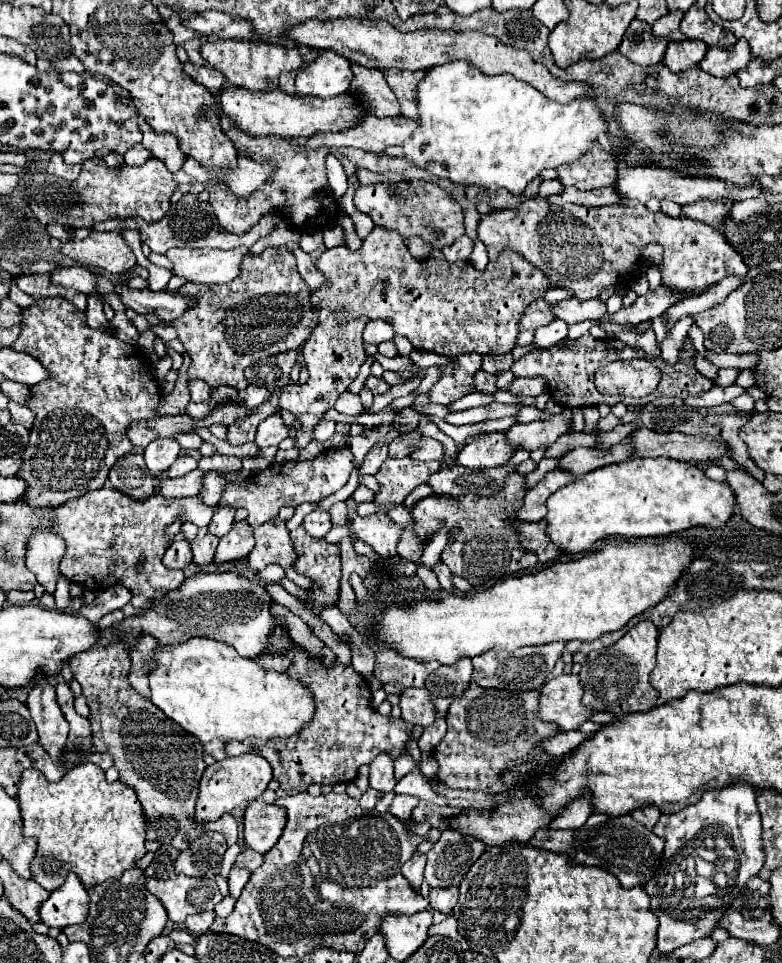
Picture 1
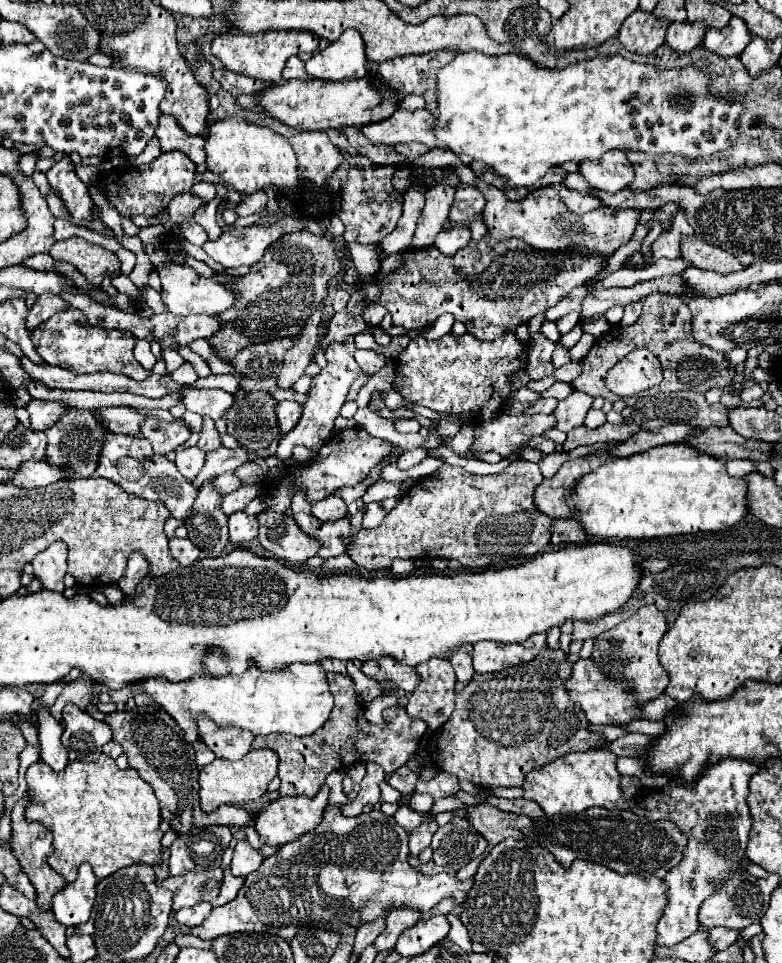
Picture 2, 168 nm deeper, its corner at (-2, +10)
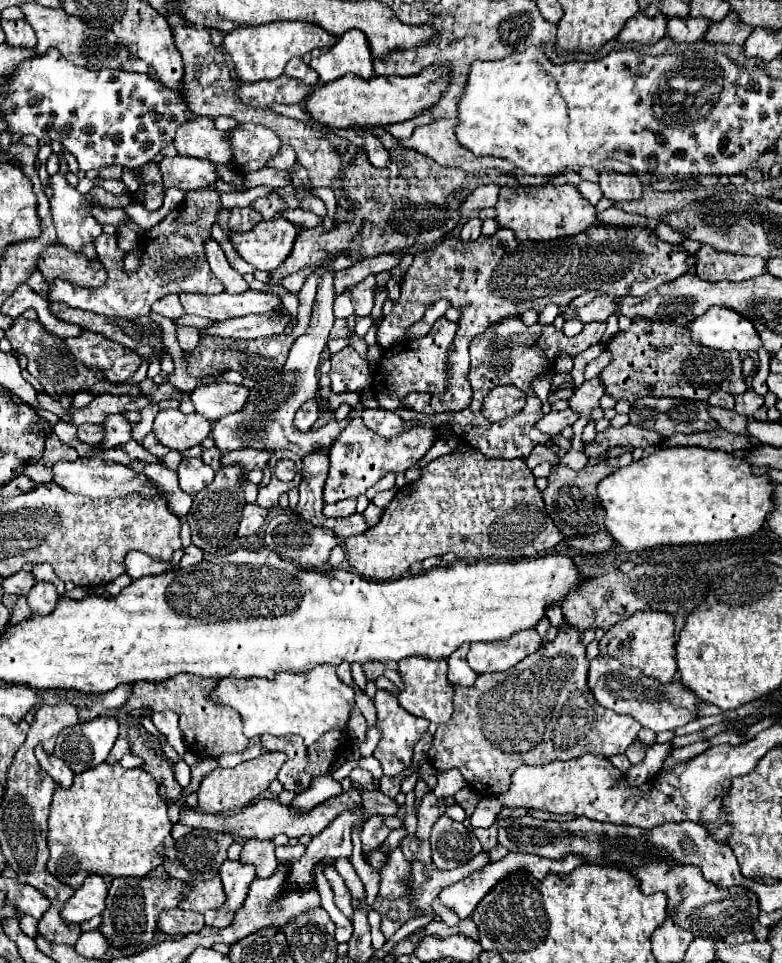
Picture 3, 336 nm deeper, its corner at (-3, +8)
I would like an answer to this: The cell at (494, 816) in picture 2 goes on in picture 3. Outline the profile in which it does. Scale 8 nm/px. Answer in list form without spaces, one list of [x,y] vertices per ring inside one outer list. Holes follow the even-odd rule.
[[[497,824],[489,826],[487,830],[485,830],[485,828],[475,828],[473,832],[475,832],[475,836],[479,838],[479,842],[483,844],[485,852],[489,852],[491,848],[495,848],[495,846],[499,844],[499,842],[497,842]]]

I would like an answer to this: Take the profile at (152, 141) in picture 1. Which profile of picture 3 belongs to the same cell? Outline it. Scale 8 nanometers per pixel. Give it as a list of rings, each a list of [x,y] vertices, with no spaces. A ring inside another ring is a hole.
[[[191,116],[177,128],[173,144],[181,156],[193,156],[211,160],[215,164],[231,162],[231,148],[227,148],[227,138],[215,128],[213,118]]]

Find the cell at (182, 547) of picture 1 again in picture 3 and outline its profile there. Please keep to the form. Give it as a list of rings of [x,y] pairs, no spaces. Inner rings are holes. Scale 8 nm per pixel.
[[[191,544],[191,546],[185,548],[185,554],[183,554],[181,562],[179,562],[179,568],[189,568],[193,564],[199,564],[201,560],[203,560],[203,552],[197,546]]]

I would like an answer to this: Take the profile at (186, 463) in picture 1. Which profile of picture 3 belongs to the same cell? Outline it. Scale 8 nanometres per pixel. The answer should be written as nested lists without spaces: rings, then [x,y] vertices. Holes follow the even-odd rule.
[[[183,458],[177,472],[179,484],[187,494],[197,494],[199,490],[203,490],[207,484],[211,484],[215,474],[213,468],[207,466],[201,458]]]

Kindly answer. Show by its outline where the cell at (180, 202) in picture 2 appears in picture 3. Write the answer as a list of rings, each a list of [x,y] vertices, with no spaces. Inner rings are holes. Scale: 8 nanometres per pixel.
[[[223,208],[219,214],[217,214],[217,222],[219,226],[223,228],[223,232],[227,234],[231,246],[239,252],[239,256],[249,262],[251,266],[255,266],[257,270],[265,270],[265,272],[271,272],[275,270],[291,252],[293,248],[293,242],[295,242],[295,236],[297,236],[297,228],[285,220],[285,218],[271,218],[271,220],[261,220],[255,228],[251,228],[249,232],[235,232],[231,226],[229,226],[229,210]]]

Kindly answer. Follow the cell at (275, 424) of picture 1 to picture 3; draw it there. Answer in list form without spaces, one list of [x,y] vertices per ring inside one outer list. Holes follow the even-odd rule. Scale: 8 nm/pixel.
[[[309,400],[309,402],[301,404],[299,410],[297,410],[297,414],[295,414],[295,420],[293,420],[295,428],[301,430],[301,432],[307,432],[315,424],[317,412],[319,412],[319,408],[317,408],[315,400]]]

